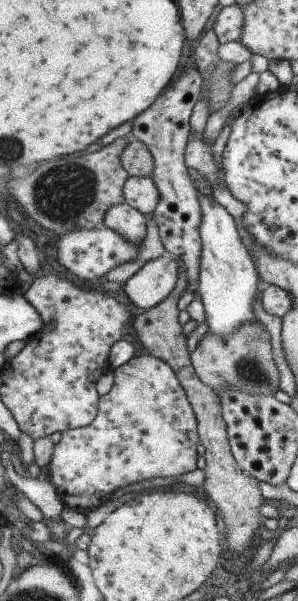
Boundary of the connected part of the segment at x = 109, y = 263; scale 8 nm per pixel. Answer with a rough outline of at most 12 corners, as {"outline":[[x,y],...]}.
{"outline":[[105,227],[56,242],[58,261],[89,282],[136,257]]}

